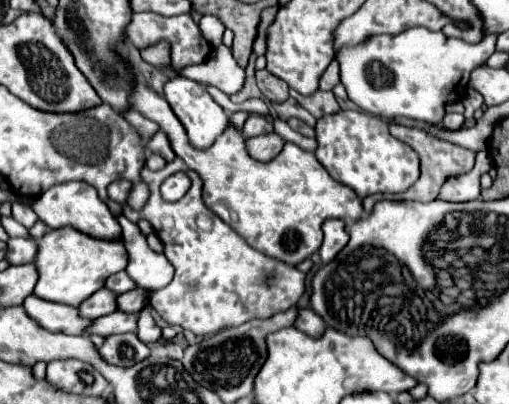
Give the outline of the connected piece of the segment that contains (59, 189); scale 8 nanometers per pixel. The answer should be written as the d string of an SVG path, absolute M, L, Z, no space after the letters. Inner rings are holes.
M70 181L70 183L54 185L46 193L42 193L42 197L38 197L36 203L32 203L30 207L50 229L74 227L74 229L94 235L98 239L116 239L122 235L120 225L118 225L116 217L112 215L112 211L108 209L108 205L98 197L96 189L84 181Z

